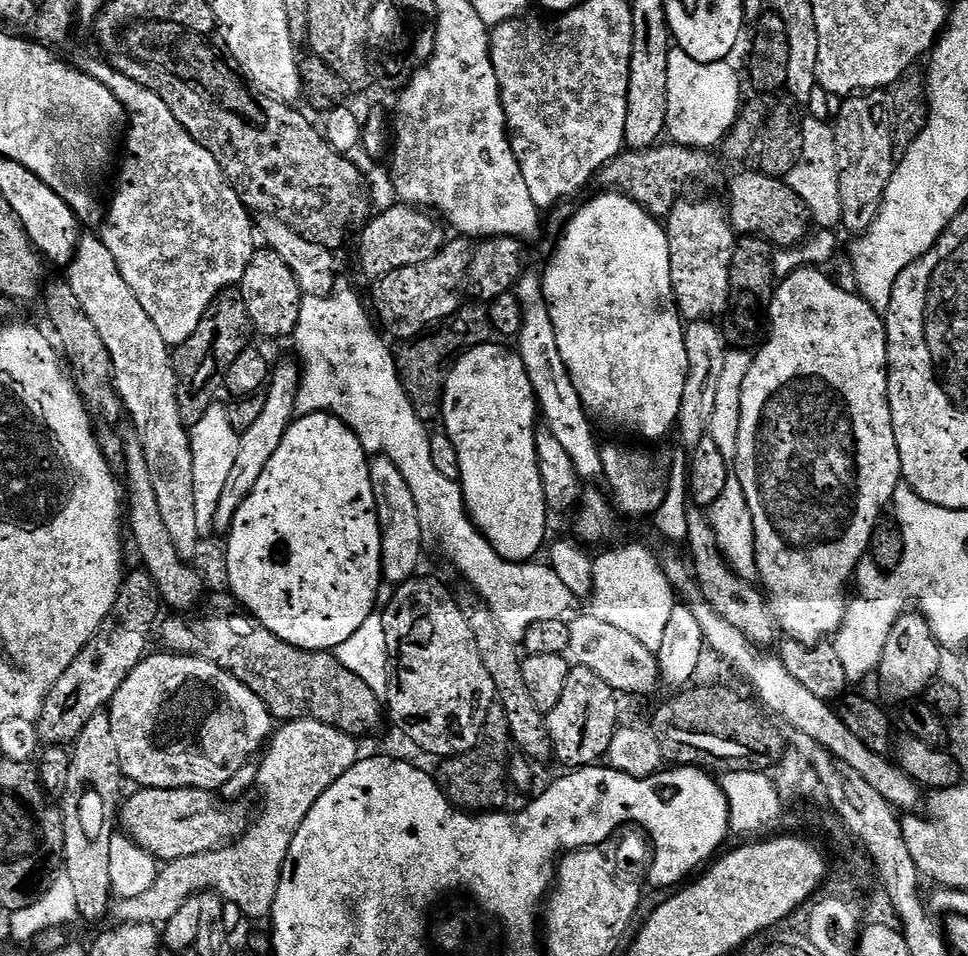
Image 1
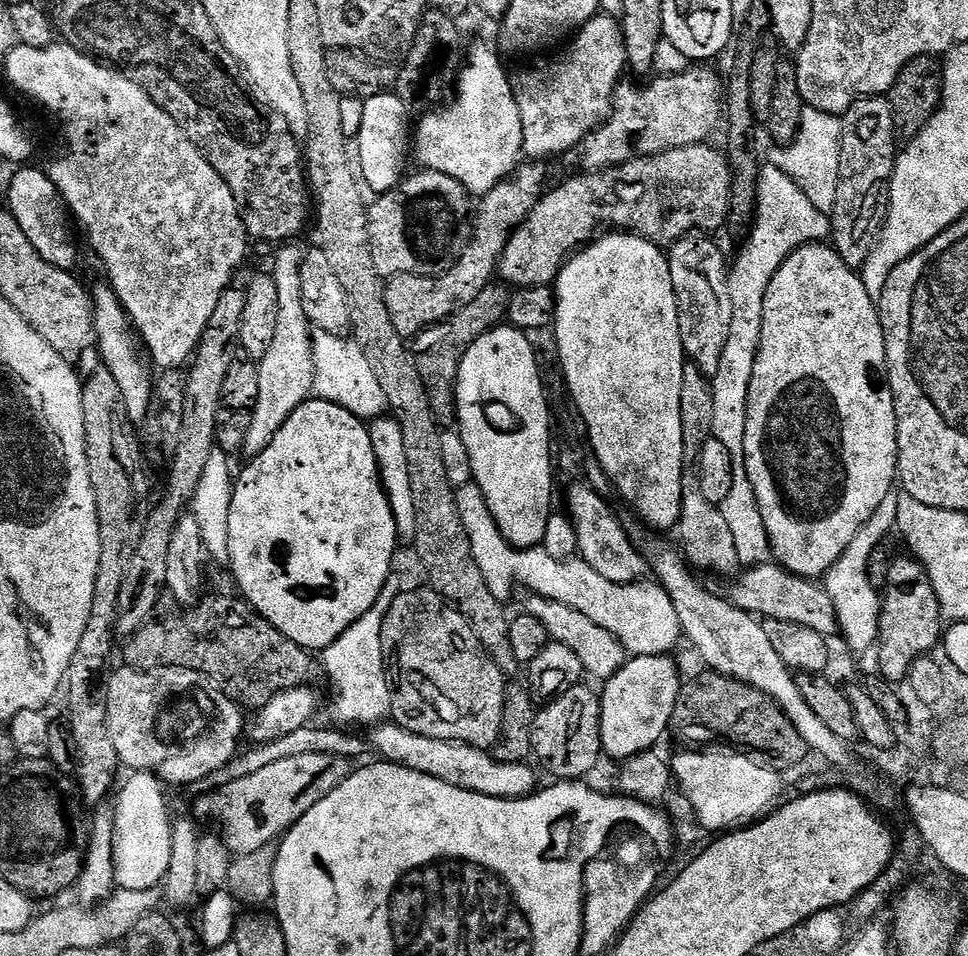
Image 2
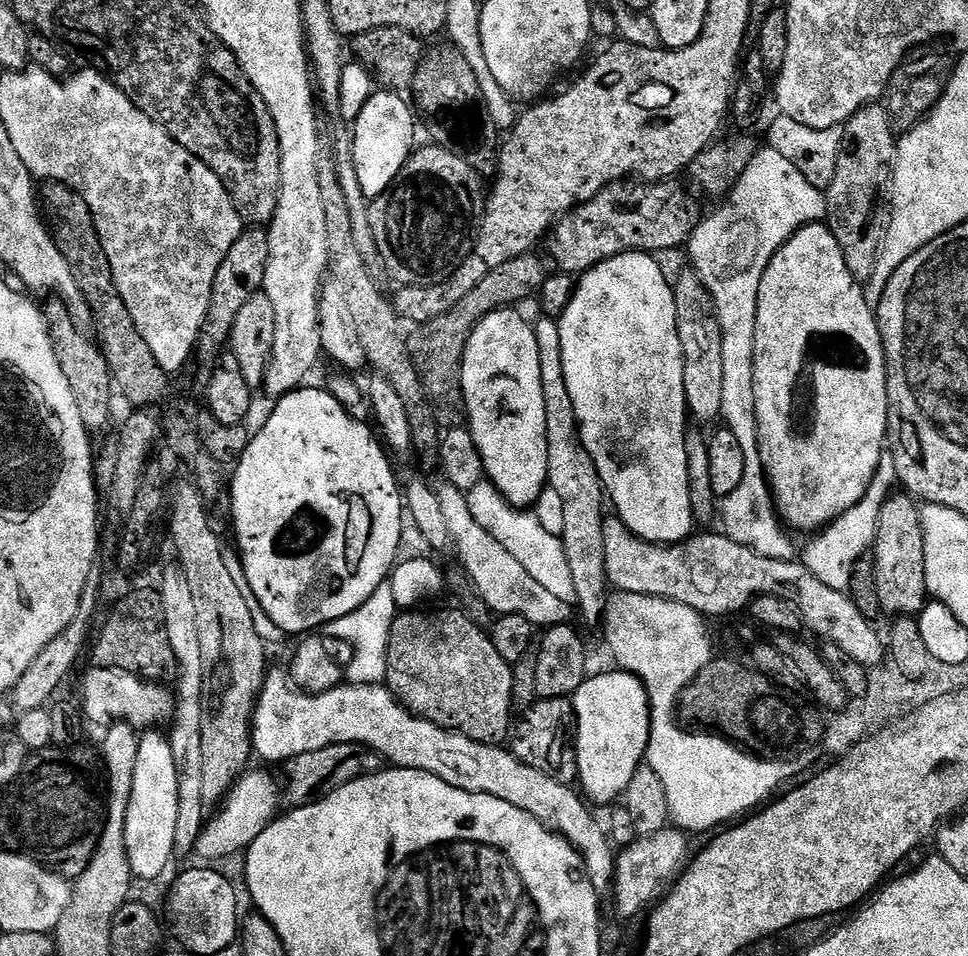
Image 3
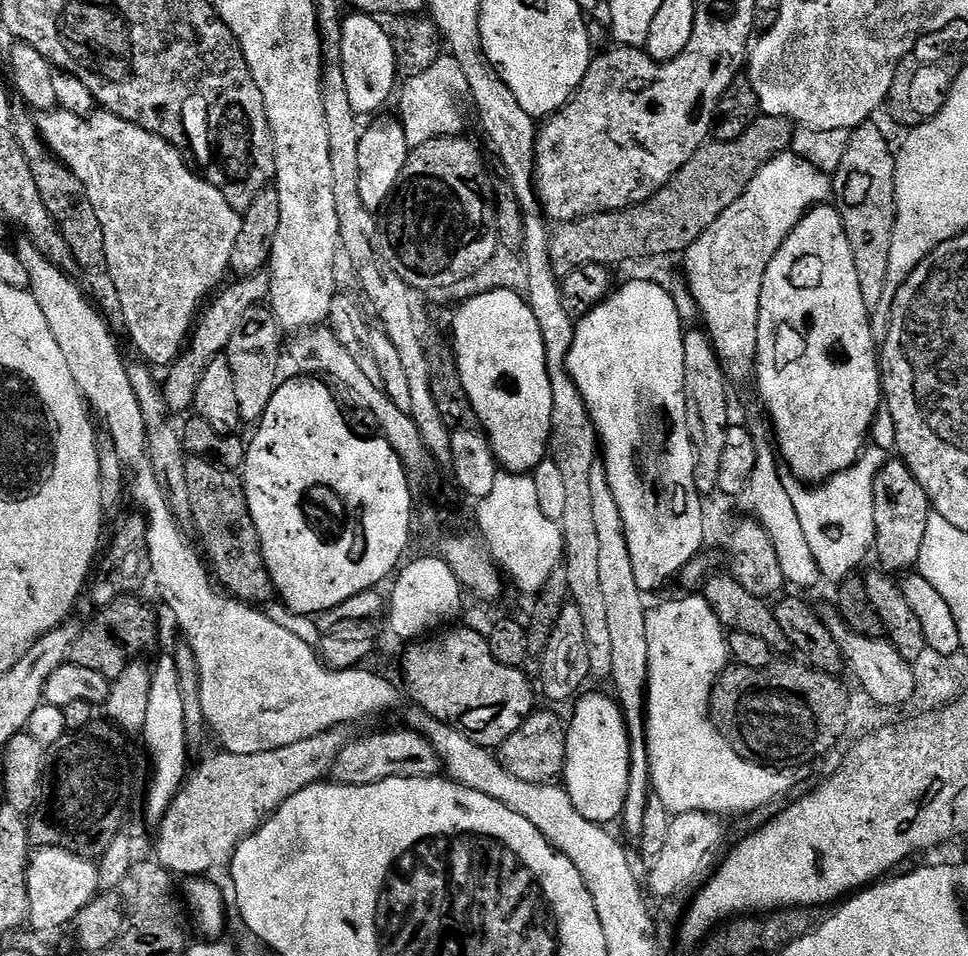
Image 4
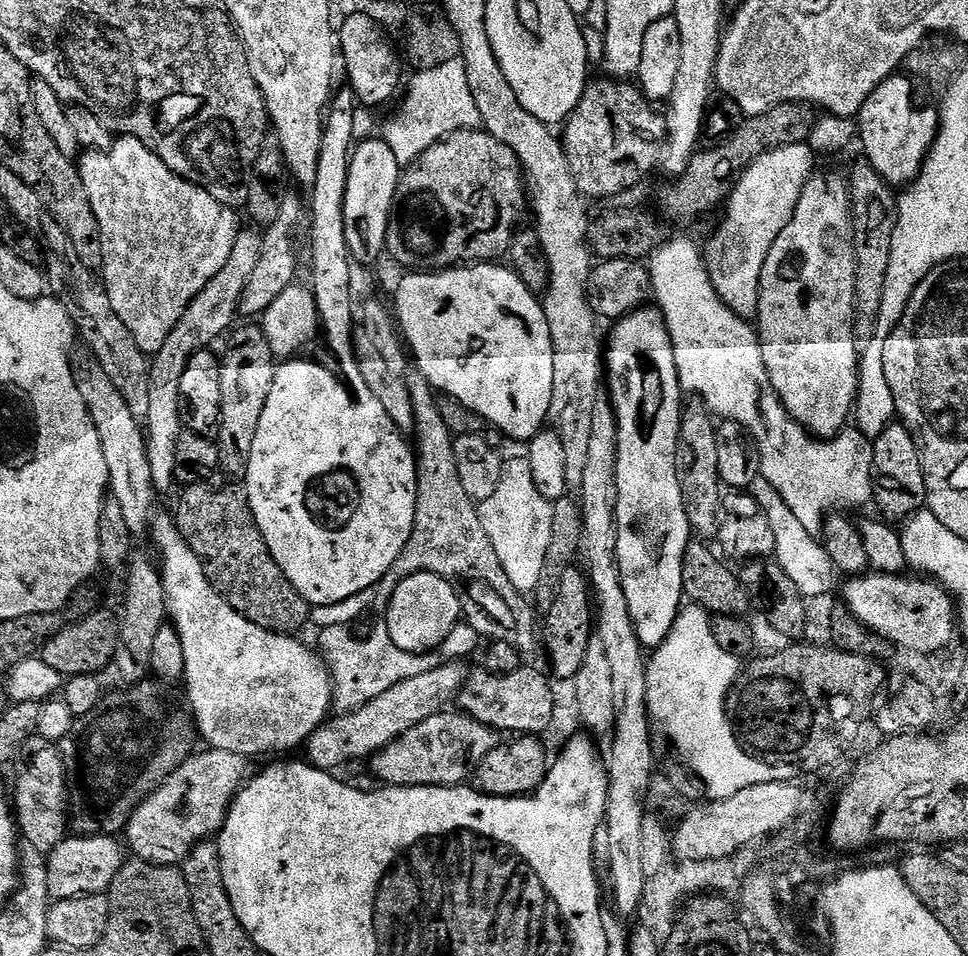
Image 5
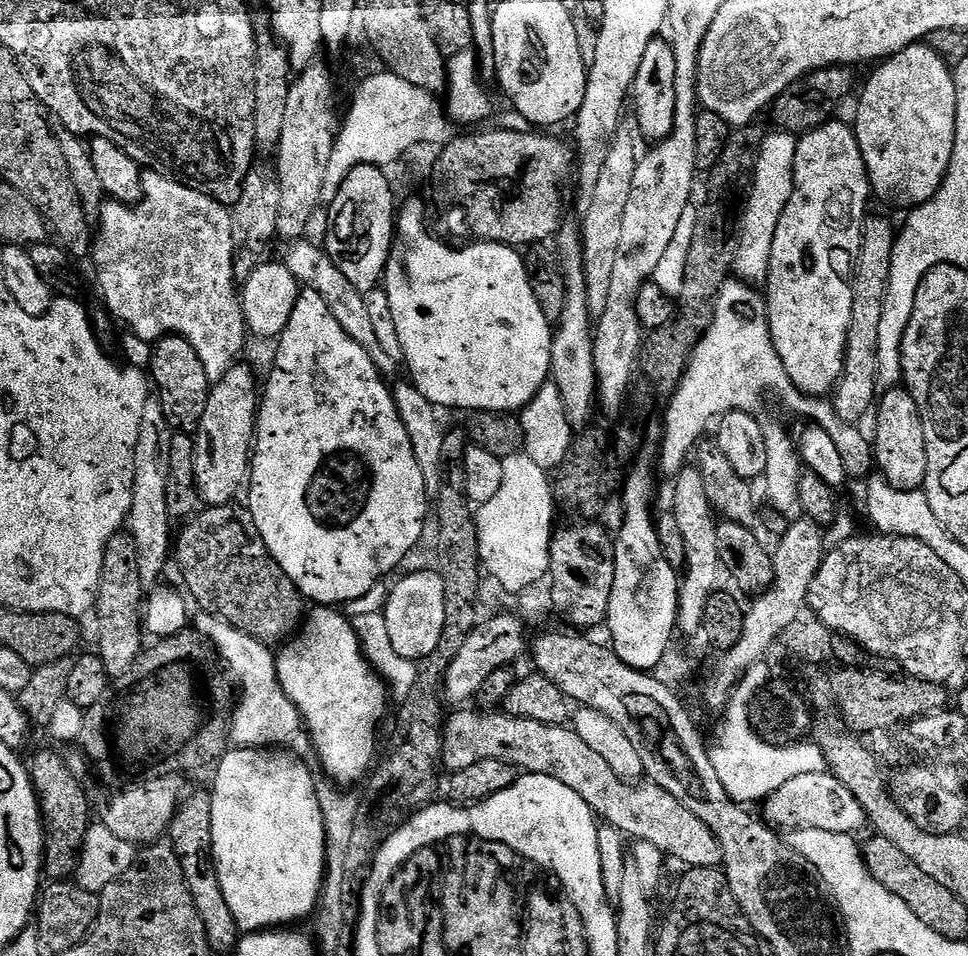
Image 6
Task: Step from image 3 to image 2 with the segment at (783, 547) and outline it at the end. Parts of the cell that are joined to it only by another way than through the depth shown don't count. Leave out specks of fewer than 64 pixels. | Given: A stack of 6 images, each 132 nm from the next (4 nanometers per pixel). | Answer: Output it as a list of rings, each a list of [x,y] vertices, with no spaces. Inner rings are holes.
[[[771,166],[760,168],[756,190],[756,218],[747,233],[748,241],[741,246],[736,261],[731,261],[728,270],[730,338],[726,338],[726,350],[722,350],[718,374],[710,380],[714,394],[712,439],[722,442],[722,446],[730,450],[730,466],[734,466],[734,482],[730,482],[726,502],[719,504],[719,508],[730,526],[738,558],[744,566],[766,564],[772,560],[766,522],[762,522],[762,512],[758,510],[758,498],[754,498],[754,486],[750,486],[750,478],[746,474],[744,457],[750,378],[754,374],[754,362],[758,358],[758,346],[762,342],[766,290],[791,252],[808,244],[827,241],[831,235],[832,217],[829,213],[818,210],[782,170]]]

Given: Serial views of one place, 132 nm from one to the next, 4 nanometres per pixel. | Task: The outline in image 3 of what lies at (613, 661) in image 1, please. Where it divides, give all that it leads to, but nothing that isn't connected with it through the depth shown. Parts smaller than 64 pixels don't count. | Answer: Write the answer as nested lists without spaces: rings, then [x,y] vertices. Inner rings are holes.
[[[412,480],[406,484],[406,512],[416,523],[418,531],[432,548],[440,552],[453,552],[460,559],[464,572],[470,583],[476,587],[475,595],[483,600],[489,613],[509,616],[518,614],[526,618],[537,629],[547,630],[559,624],[569,623],[570,605],[562,602],[546,586],[534,582],[534,578],[526,571],[526,566],[510,554],[495,538],[490,538],[478,522],[474,522],[474,514],[470,514],[468,497],[447,482],[431,484],[428,480]]]

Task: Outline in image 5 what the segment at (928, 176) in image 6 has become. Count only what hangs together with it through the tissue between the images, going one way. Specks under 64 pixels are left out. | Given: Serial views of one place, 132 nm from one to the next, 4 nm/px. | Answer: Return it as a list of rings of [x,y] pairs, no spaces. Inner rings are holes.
[[[907,75],[886,78],[866,98],[858,117],[858,144],[864,147],[867,163],[887,184],[907,186],[919,176],[932,143],[940,132],[940,113],[934,107],[916,108],[912,97],[913,81]]]

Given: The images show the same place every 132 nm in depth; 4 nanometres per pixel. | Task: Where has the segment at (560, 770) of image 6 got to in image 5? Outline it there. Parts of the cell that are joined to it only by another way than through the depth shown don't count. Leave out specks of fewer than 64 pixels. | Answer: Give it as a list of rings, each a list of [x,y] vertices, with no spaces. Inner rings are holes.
[[[445,710],[418,722],[414,730],[390,742],[382,751],[371,757],[372,772],[380,779],[379,783],[394,788],[454,788],[465,783],[479,768],[482,758],[490,754],[502,743],[501,733],[490,726],[478,722],[463,710]]]

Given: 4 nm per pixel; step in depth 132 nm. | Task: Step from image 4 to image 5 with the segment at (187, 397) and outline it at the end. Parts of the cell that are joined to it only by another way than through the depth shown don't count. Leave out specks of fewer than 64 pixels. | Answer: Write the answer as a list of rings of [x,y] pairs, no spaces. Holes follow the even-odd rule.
[[[292,194],[285,195],[282,206],[278,210],[278,218],[267,225],[262,232],[262,258],[258,258],[258,266],[246,282],[246,290],[242,290],[239,315],[263,317],[264,311],[277,300],[278,294],[286,290],[291,284],[297,283],[296,276],[296,235],[300,232],[306,220],[306,204]]]

